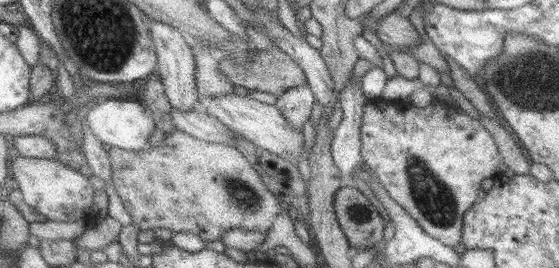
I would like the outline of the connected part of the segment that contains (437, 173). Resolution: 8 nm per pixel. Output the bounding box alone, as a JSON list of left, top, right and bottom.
[361,84,503,247]

